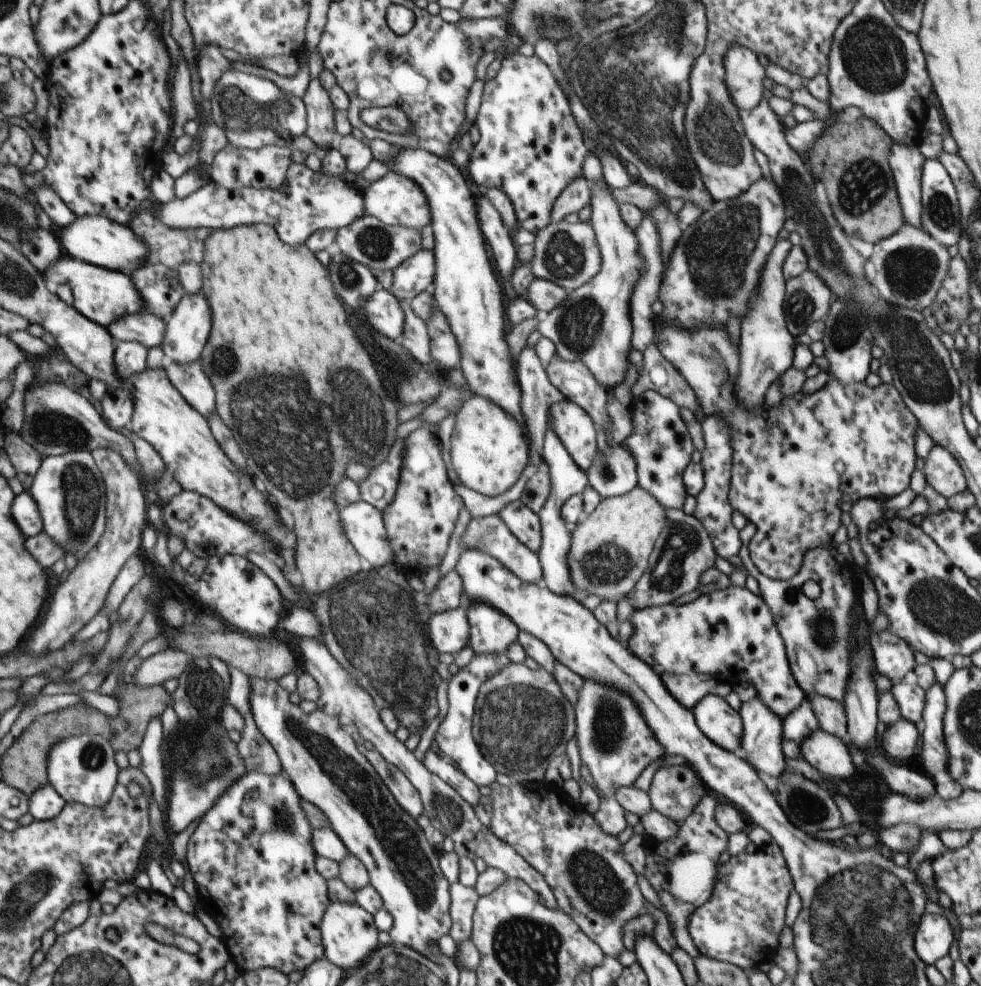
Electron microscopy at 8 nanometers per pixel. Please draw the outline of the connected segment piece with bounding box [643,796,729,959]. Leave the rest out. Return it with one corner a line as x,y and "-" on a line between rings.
703,797
695,806
693,814
679,825
674,837
659,841
656,846
654,846
654,838
650,836
643,840
645,852
643,875
660,899
677,946
685,950
693,959
697,959
701,954
690,936
688,919
712,896
720,865
718,858
727,850
729,844
729,834
716,822
716,805
717,802
712,797

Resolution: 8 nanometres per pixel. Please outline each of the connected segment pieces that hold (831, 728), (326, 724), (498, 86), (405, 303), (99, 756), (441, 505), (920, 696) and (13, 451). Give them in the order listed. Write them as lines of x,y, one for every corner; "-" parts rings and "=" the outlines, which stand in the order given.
816,694
808,695
806,699
810,699
820,729
843,740
849,739
844,702
=
249,677
249,682
249,703
255,723
278,753
283,773
291,780
300,798
311,802
327,816
330,828
346,845
349,854
356,856
367,868
370,885
380,893
383,908
392,915
393,925
389,932
392,942
409,946
433,961
429,944
438,944
439,938
449,934
453,923
450,884
442,874
439,851
430,845
416,819
397,803
373,764
358,751
351,729
343,727
338,717
328,715
320,708
311,713
302,711
299,705
290,701
290,693
277,680
=
518,52
512,54
506,53
503,56
502,65
497,76
484,83
481,105
474,124
480,131
480,140
473,146
472,152
469,155
468,172
470,172
470,176
472,176
472,180
474,180
483,191
491,188
503,190
513,204
518,219
518,228
524,228
524,230
536,234
551,223
551,210
553,209
556,199
561,195
561,192
571,182
580,179
581,176
584,178
582,174
582,164
584,164
584,159
588,156
589,148
585,142
585,136
581,128
573,117
568,96
566,96
563,88
560,86
552,69
538,55
535,54
527,57
520,55
=
400,299
399,303
405,314
405,325
403,326
403,336
399,340
400,344
404,345
404,350
410,350
418,363
433,364
427,322
414,313
409,300
=
72,735
54,744
49,754
49,781
67,803
104,807
116,792
118,766
110,741
102,735
=
422,426
411,432
405,441
405,455
398,488
390,506
382,511
383,521
387,530
387,538
390,539
391,547
395,552
394,564
399,568
409,567
408,570
412,572
424,573
426,567
440,565
442,562
448,550
448,540
452,536
458,514
464,507
464,501
459,494
456,494
449,480
449,465
442,459
441,454
442,438
434,434
430,428
=
903,680
891,688
898,701
902,718
916,724
923,717
926,693
919,685
910,685
=
8,432
5,435
6,451
18,480
22,482
25,492
31,489
34,477
41,465
41,456
28,444
19,433

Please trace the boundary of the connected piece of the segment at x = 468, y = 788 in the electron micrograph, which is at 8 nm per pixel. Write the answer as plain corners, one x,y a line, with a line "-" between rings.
429,750
424,758
424,766
446,781
466,802
476,806
480,802
480,790
478,785
474,784
459,768
450,764
447,759
437,755
434,750

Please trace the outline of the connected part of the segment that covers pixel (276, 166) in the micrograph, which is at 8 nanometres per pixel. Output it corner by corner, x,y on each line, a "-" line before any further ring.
228,143
214,156
211,169
209,170
211,180
218,186
228,190
242,187
280,189
285,184
293,148
292,145
266,145
265,147
252,150
241,149

